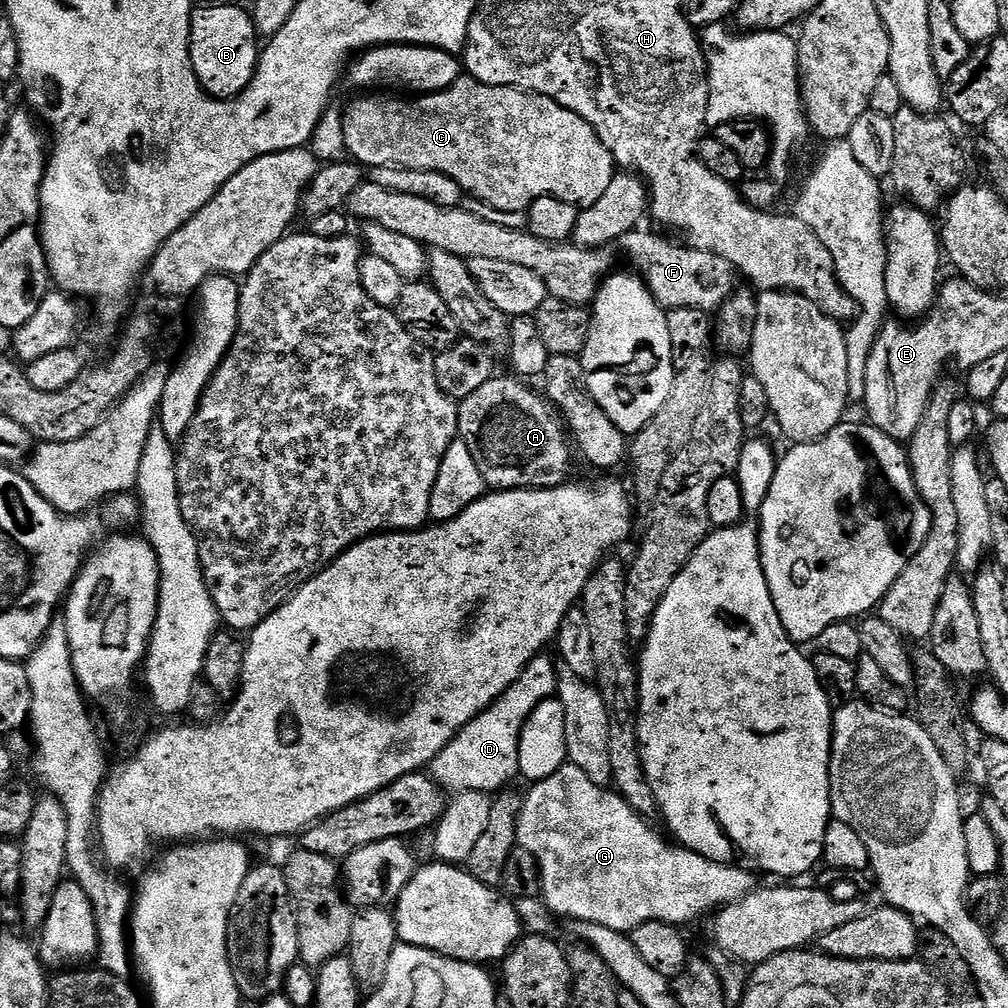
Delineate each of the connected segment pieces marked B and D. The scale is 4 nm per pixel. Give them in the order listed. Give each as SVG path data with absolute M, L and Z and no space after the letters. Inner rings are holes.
M208 4L205 8L193 7L192 29L190 30L190 58L194 66L194 74L204 91L215 96L218 100L230 100L239 92L246 92L248 84L256 73L258 59L258 33L256 23L252 21L252 13L246 7L239 8L236 4Z
M548 654L536 656L526 670L493 704L468 723L436 756L430 775L449 793L478 790L495 794L507 789L512 779L520 776L518 746L524 724L543 700L551 700L558 692L558 664Z

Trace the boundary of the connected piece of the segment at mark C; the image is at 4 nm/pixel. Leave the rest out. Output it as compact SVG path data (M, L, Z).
M464 74L446 90L420 94L415 98L395 100L392 97L395 95L392 94L364 94L361 96L364 97L361 100L354 101L349 106L348 112L345 111L343 113L344 137L348 147L347 155L355 163L367 166L369 169L395 168L399 166L401 168L417 168L418 170L441 172L450 178L454 178L454 182L458 182L460 189L469 197L473 196L474 199L481 200L484 204L489 204L494 210L493 213L496 214L502 212L527 213L528 207L535 200L546 198L547 196L562 198L562 202L570 202L583 210L594 202L598 202L598 198L602 198L602 194L606 194L606 186L610 186L610 182L618 174L616 159L613 158L612 151L602 142L602 138L594 130L594 126L590 126L590 122L586 122L586 118L574 114L574 110L566 110L566 106L554 102L554 98L546 98L537 92L523 92L520 88L507 88L506 86L490 86L489 84L478 82L473 76Z

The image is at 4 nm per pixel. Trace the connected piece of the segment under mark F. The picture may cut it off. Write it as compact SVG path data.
M637 230L618 241L618 248L628 252L637 273L661 308L693 308L715 313L737 291L738 273L734 265L713 252L698 250L683 243L671 244L664 236Z

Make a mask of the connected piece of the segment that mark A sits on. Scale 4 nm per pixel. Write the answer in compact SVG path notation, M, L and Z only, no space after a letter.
M497 374L479 390L474 390L474 394L459 401L459 439L467 440L474 445L474 451L482 461L485 481L489 485L496 484L492 486L500 490L556 488L569 479L568 467L572 464L573 449L570 447L570 436L566 431L565 421L560 412L541 393L540 397L534 389L524 385L527 383L523 379L515 379L511 380L508 376Z

